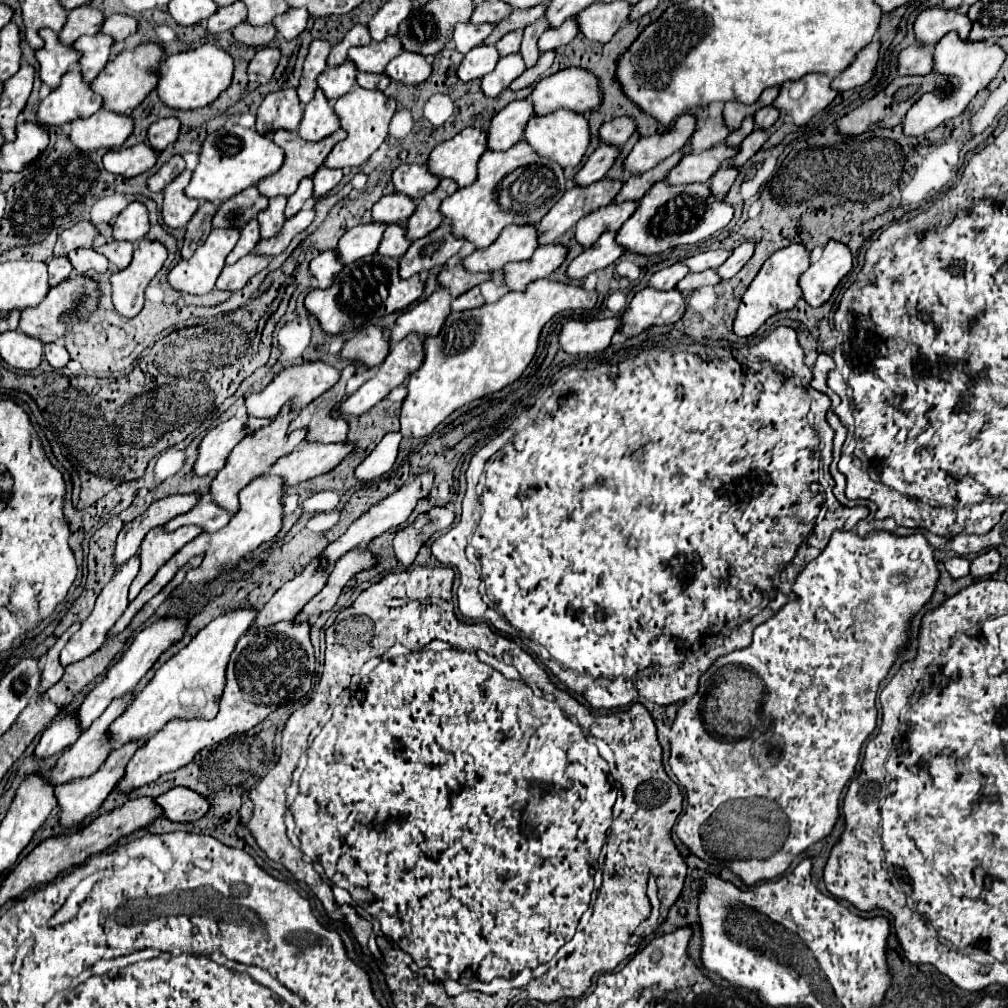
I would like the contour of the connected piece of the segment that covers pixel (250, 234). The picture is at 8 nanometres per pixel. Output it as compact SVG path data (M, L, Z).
M251 220L243 230L241 230L241 236L239 236L239 242L237 242L237 246L229 252L229 256L227 256L227 266L229 264L235 264L239 258L243 258L245 254L249 254L249 252L253 252L253 248L257 246L257 242L259 242L259 224L257 224L257 220Z

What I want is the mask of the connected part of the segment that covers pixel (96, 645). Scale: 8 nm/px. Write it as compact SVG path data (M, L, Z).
M135 554L133 558L129 558L125 564L121 564L121 566L117 568L117 572L113 574L111 582L101 590L101 594L99 594L99 598L97 598L97 604L95 604L95 608L93 608L93 612L91 612L91 616L81 624L81 628L69 638L67 646L63 648L63 652L61 652L61 664L63 664L63 666L75 664L77 660L83 660L85 656L91 656L93 652L97 652L97 650L105 644L109 630L111 630L111 628L115 626L115 622L123 616L123 612L125 612L125 608L127 608L127 604L129 604L127 592L129 592L129 586L131 586L131 582L133 582L133 578L135 578L137 572L139 572L139 564L141 564L141 562L139 562L139 554Z

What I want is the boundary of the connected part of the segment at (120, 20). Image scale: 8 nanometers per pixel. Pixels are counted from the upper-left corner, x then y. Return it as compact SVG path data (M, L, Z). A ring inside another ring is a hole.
M113 14L105 20L101 32L109 34L113 40L125 40L127 36L137 32L137 20L125 14Z

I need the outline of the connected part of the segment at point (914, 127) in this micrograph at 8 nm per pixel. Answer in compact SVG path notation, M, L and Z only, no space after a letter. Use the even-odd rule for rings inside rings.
M949 32L947 36L943 36L935 46L935 70L945 72L945 76L953 76L953 86L945 94L923 94L907 112L903 120L903 132L907 136L919 136L937 128L941 122L959 116L975 98L975 94L997 76L1005 56L1005 50L995 42L961 40L957 32Z

